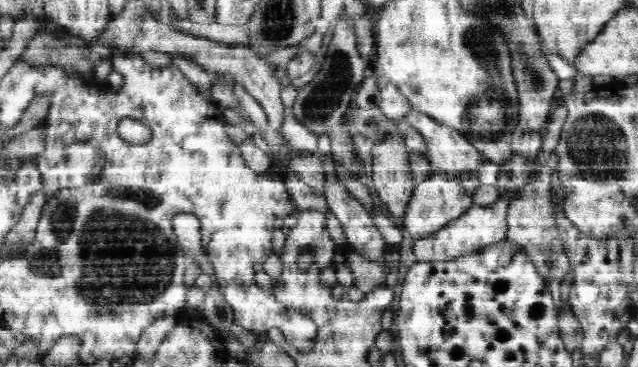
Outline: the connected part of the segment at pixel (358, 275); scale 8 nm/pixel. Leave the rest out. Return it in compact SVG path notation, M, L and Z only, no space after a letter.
M347 250L346 265L352 271L353 286L366 294L380 287L386 276L386 265L383 262L370 261Z

